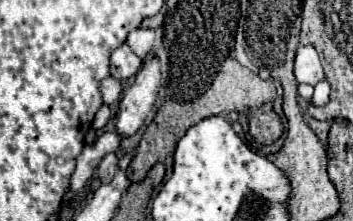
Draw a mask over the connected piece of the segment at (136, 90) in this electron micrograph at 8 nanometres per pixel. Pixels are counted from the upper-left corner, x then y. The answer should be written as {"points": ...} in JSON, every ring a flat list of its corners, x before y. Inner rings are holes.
{"points":[[150,56,144,60,142,70,136,74,136,80,130,88,124,90,118,112,116,112,116,130,126,138,138,132,138,128,144,124,148,112,152,110,158,88,162,84,162,72,160,72,160,58]]}

